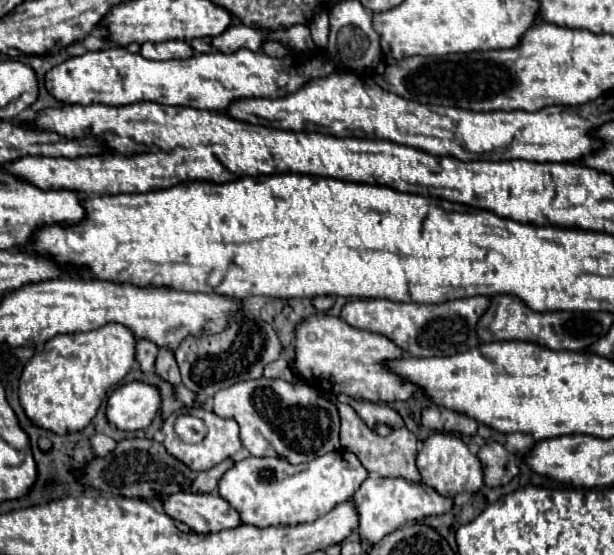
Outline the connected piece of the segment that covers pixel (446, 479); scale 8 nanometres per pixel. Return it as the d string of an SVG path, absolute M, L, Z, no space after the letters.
M451 433L429 435L417 455L417 467L423 477L421 481L445 497L455 497L459 493L475 493L483 485L483 471L479 459L469 453L467 445L459 437Z

